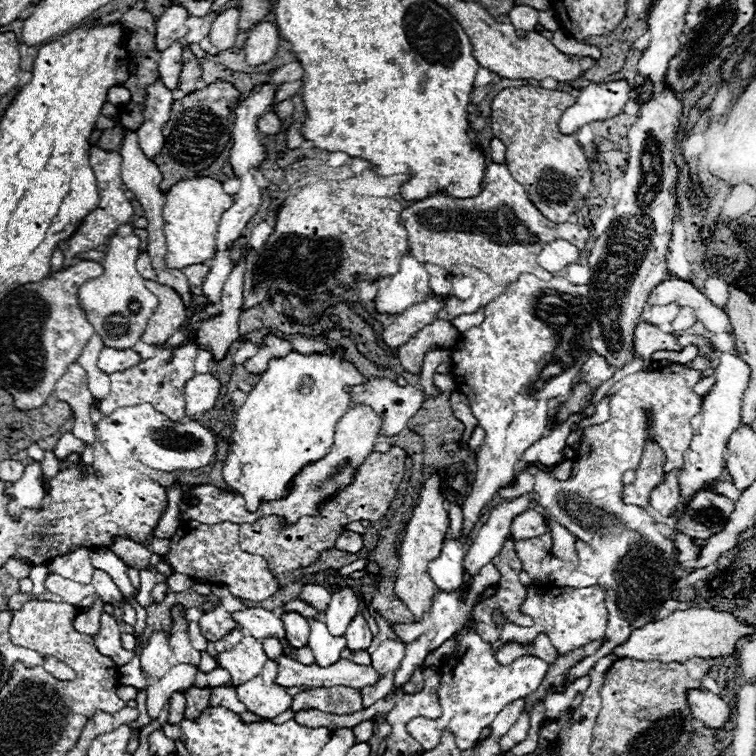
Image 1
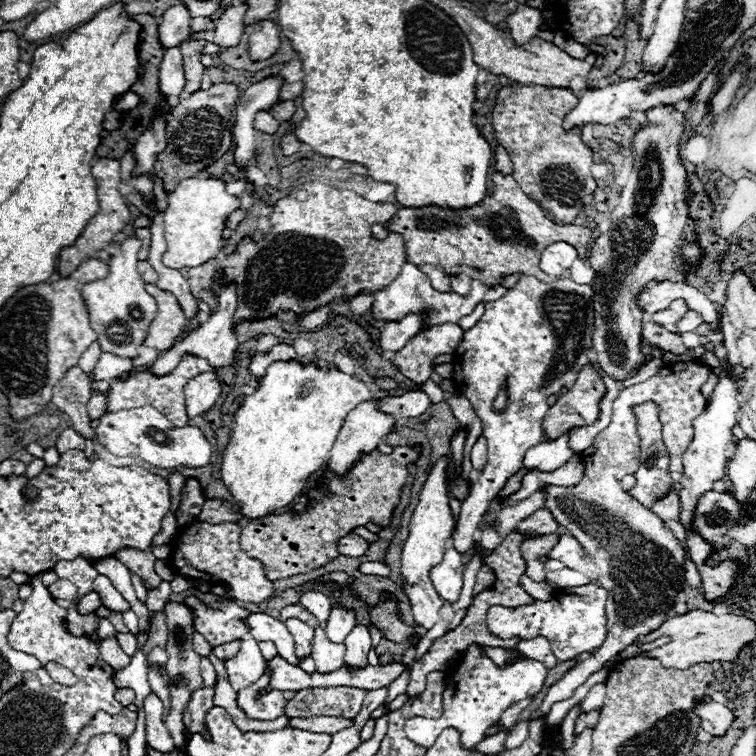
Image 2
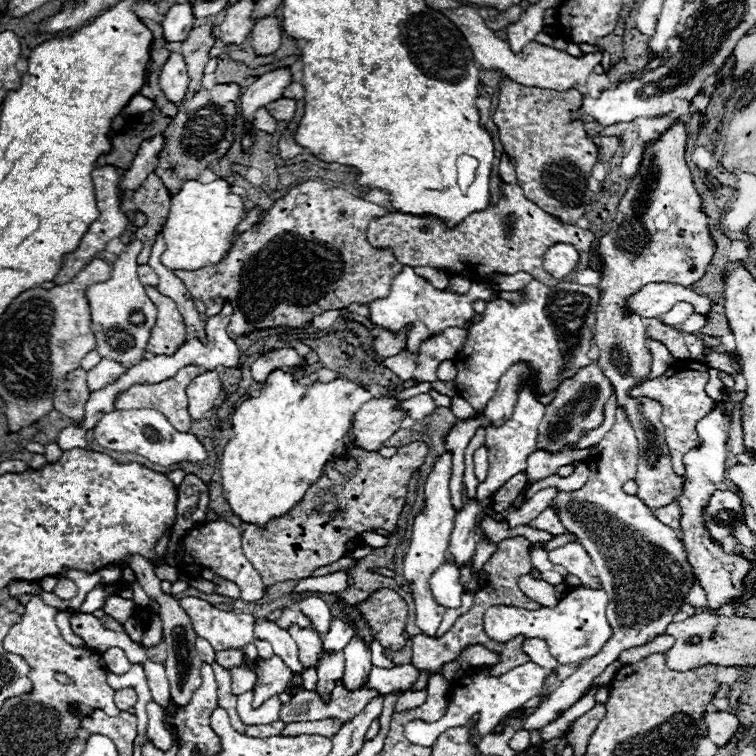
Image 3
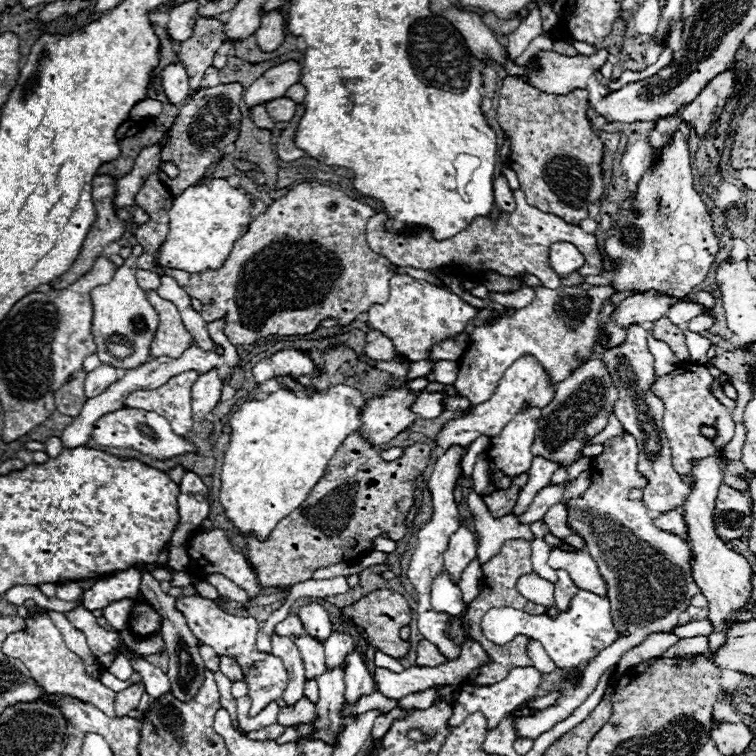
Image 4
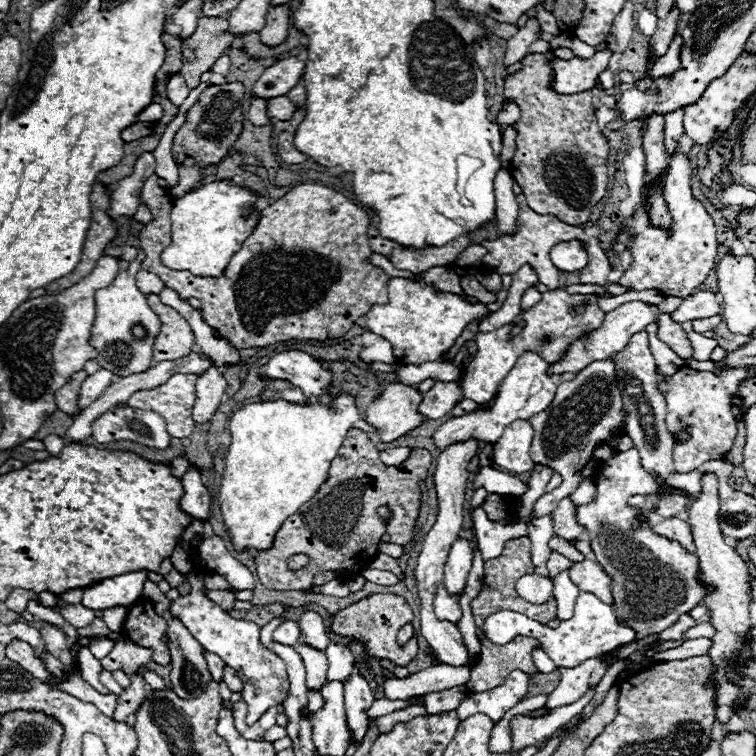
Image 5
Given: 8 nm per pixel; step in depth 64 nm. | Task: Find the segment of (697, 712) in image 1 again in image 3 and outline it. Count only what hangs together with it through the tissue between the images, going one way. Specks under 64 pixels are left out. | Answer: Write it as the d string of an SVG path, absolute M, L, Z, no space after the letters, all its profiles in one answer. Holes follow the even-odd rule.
M716 708L708 710L706 716L706 726L708 726L708 738L716 744L716 746L724 746L730 736L734 734L734 730L738 728L738 718L730 712L720 712Z

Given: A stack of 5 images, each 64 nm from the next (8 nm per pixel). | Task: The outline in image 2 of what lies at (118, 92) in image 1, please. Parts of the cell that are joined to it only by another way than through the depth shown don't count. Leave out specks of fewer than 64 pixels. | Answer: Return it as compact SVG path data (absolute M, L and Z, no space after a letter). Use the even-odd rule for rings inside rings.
M127 91L117 98L114 109L120 113L124 113L139 106L141 103L142 100L137 94Z

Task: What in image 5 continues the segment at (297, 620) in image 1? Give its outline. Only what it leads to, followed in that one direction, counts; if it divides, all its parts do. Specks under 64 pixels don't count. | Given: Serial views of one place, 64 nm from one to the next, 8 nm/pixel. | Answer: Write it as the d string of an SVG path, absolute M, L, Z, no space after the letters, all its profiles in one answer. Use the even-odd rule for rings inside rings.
M298 644L296 646L298 654L302 656L302 662L306 666L306 682L310 688L320 690L322 682L326 680L326 670L328 670L328 660L324 652L308 646L308 644Z

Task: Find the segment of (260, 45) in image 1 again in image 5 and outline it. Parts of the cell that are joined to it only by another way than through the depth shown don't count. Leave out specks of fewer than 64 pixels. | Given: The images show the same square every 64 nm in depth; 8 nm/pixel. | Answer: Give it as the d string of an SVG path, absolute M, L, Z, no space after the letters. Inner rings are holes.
M276 6L270 8L266 14L266 24L258 32L262 44L266 46L278 46L286 40L288 36L288 26L290 26L290 8L288 6Z

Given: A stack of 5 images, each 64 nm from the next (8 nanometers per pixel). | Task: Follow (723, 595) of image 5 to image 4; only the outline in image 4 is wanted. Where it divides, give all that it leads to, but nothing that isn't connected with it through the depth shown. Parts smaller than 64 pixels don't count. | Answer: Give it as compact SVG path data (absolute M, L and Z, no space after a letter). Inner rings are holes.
M716 452L714 456L698 460L690 476L694 484L690 486L690 496L684 500L684 522L688 526L688 546L692 550L692 576L696 584L700 586L702 594L708 600L708 610L710 610L710 620L714 622L714 632L708 636L710 648L716 650L720 644L724 644L724 636L728 630L728 622L736 622L738 616L736 612L748 604L752 586L750 586L750 574L752 568L748 560L734 550L730 550L718 536L712 524L712 510L714 510L714 500L718 494L718 488L722 484L722 460L724 454Z

